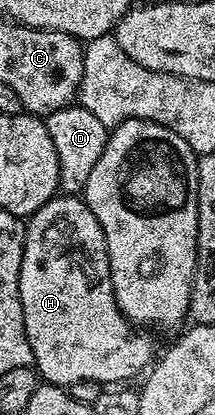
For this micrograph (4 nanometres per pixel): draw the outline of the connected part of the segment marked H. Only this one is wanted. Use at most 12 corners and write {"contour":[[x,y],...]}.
{"contour":[[80,196],[28,218],[19,295],[42,382],[155,360]]}

